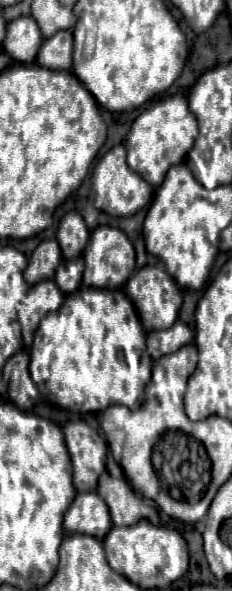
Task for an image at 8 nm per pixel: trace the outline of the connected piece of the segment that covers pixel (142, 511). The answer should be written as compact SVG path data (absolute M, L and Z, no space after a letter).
M109 473L99 477L97 493L107 503L113 525L135 525L139 519L147 519L147 504L153 505L143 501L125 479L115 479Z

